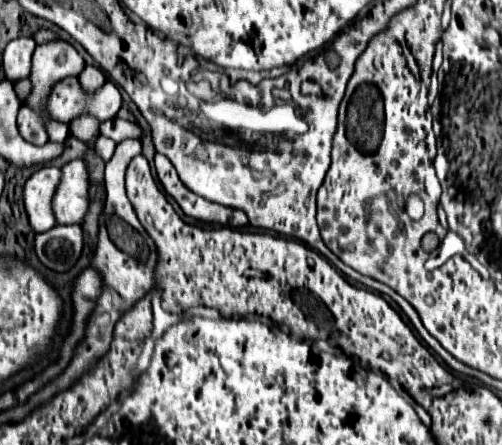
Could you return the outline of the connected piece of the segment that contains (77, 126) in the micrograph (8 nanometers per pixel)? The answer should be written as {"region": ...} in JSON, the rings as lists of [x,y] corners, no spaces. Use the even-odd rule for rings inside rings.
{"region":[[[80,114],[70,122],[70,134],[82,142],[90,142],[100,132],[100,120],[92,114]]]}

